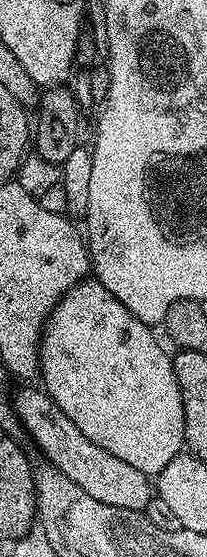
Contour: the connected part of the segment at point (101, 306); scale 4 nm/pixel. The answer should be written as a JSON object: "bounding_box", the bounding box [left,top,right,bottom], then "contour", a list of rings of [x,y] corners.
{"bounding_box":[39,278,185,477],"contour":[[[84,278],[55,304],[39,344],[39,367],[43,375],[42,386],[51,400],[81,433],[85,433],[85,437],[89,437],[89,441],[93,441],[93,445],[113,453],[113,457],[121,457],[125,465],[141,469],[143,475],[157,477],[185,447],[183,390],[177,381],[172,356],[167,356],[168,348],[154,336],[135,341],[135,331],[140,327],[135,325],[136,321],[138,317],[117,301],[98,279]]]}

